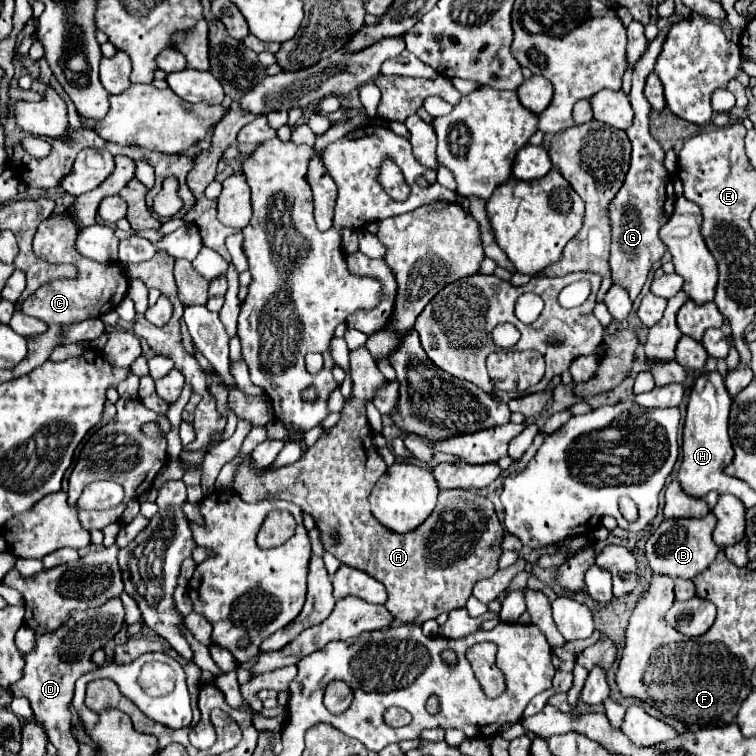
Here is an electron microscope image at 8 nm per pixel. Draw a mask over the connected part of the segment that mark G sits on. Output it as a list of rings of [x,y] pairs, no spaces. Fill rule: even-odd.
[[[668,23],[666,27],[660,29],[656,39],[648,43],[648,49],[634,65],[634,79],[632,79],[632,89],[630,89],[634,123],[632,123],[632,127],[626,129],[628,139],[632,143],[632,163],[626,173],[624,185],[620,187],[618,195],[610,203],[610,225],[612,225],[610,269],[612,269],[612,279],[614,279],[614,283],[622,283],[624,287],[628,287],[630,299],[638,297],[638,293],[642,291],[642,287],[648,279],[652,265],[656,261],[660,261],[662,255],[666,253],[666,245],[660,241],[658,231],[670,219],[670,215],[674,211],[674,201],[676,201],[670,173],[664,167],[664,149],[650,135],[650,119],[648,119],[650,105],[646,103],[646,97],[644,97],[646,77],[652,73],[656,57],[660,55],[662,43],[664,43],[672,25],[674,23]]]

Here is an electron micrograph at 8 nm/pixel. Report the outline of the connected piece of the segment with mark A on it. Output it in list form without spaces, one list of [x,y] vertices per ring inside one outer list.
[[[366,347],[350,351],[350,375],[354,385],[352,389],[354,399],[344,403],[340,423],[328,429],[328,433],[322,435],[316,445],[312,445],[296,463],[288,467],[282,467],[278,471],[268,471],[262,475],[260,471],[254,471],[250,467],[250,461],[242,463],[234,479],[234,491],[242,497],[244,503],[256,503],[264,499],[284,499],[284,501],[296,503],[302,511],[312,513],[312,517],[316,519],[316,525],[322,531],[324,549],[330,551],[344,565],[362,569],[370,577],[380,581],[388,593],[384,607],[392,613],[394,619],[402,623],[422,625],[428,619],[436,619],[440,613],[450,613],[452,609],[464,607],[468,597],[472,595],[474,583],[480,579],[490,579],[498,571],[498,559],[502,553],[500,543],[504,537],[504,529],[494,513],[492,501],[470,489],[440,491],[438,505],[432,511],[432,515],[418,529],[410,533],[400,535],[384,527],[370,513],[370,505],[368,505],[368,495],[374,483],[386,473],[388,467],[382,461],[382,457],[376,453],[376,447],[372,443],[372,431],[366,419],[366,399],[372,399],[374,391],[382,387],[386,379],[378,371],[376,363],[370,359],[370,353]]]

